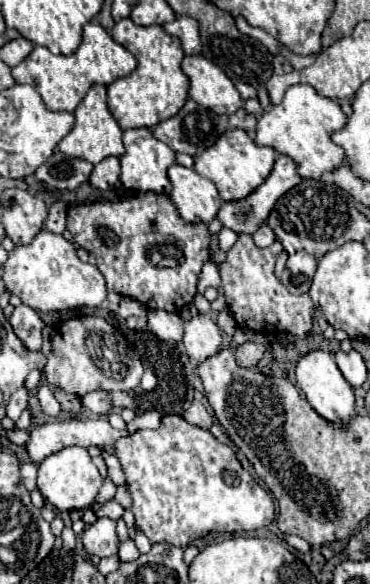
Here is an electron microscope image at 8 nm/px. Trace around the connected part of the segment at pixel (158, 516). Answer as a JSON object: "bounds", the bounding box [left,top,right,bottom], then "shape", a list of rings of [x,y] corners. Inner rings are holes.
{"bounds":[114,415,276,549],"shape":[[[164,415],[158,429],[136,431],[120,437],[114,445],[114,455],[118,457],[126,475],[136,527],[152,543],[170,543],[184,549],[194,539],[208,533],[256,531],[260,527],[268,527],[274,519],[276,509],[272,495],[240,465],[236,449],[218,441],[208,429],[190,425],[180,415]]]}

